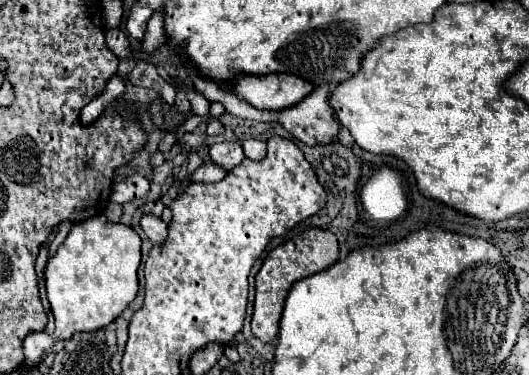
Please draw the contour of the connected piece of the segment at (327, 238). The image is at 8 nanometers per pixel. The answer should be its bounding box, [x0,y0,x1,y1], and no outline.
[251,228,339,342]

